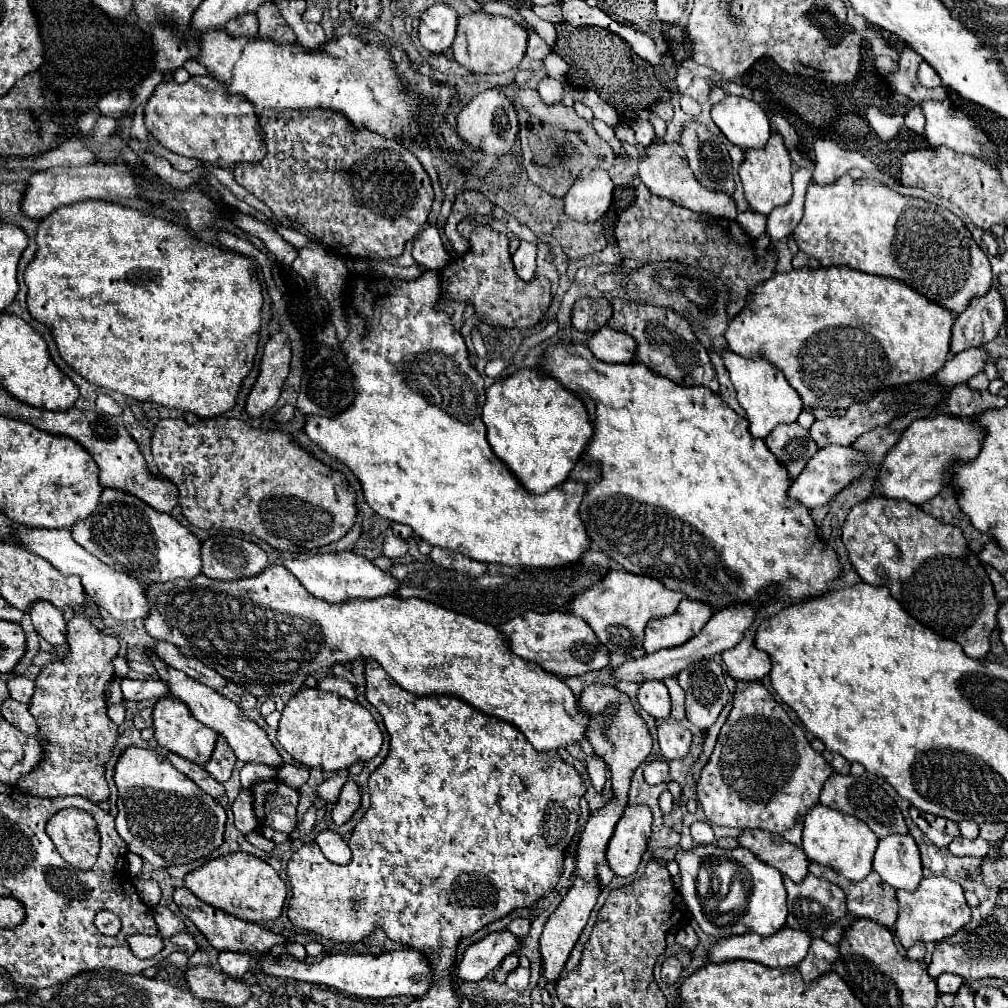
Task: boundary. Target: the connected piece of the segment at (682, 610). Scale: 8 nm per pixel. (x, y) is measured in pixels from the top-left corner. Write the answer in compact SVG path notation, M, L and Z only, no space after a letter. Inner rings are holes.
M685 598L679 602L677 610L671 616L655 618L647 624L643 648L645 652L657 652L663 648L675 648L691 640L701 632L701 628L711 618L711 608L703 602Z

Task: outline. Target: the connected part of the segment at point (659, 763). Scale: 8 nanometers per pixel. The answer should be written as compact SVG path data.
M653 760L645 766L643 776L645 776L647 784L661 784L669 776L669 764L665 760Z

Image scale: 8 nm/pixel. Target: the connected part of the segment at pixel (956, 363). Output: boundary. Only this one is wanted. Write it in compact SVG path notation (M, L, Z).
M985 348L963 350L963 352L955 354L951 360L947 360L943 370L937 372L937 382L943 386L965 384L971 376L975 376L977 372L983 370L985 362L987 362L987 350Z

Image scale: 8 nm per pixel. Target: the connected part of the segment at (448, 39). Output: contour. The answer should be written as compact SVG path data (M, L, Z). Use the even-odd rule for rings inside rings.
M435 4L421 14L419 42L431 54L447 52L455 40L457 14L447 4Z

